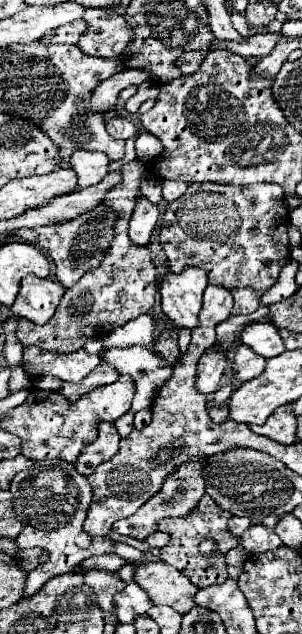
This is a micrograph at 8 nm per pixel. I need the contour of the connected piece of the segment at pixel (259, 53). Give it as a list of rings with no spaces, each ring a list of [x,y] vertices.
[[[256,32],[252,36],[246,38],[246,42],[236,44],[236,42],[214,42],[214,48],[226,48],[226,50],[234,50],[234,54],[240,54],[244,58],[254,56],[254,58],[262,58],[272,54],[272,50],[278,46],[278,42],[282,40],[282,34],[270,34],[270,32]]]

